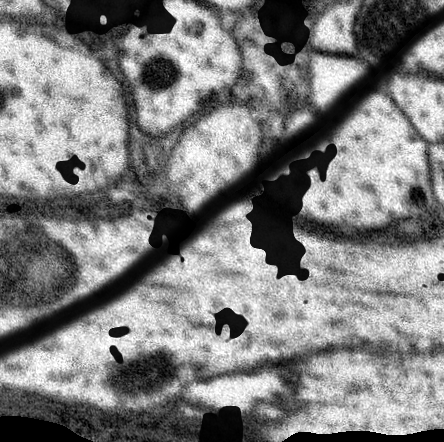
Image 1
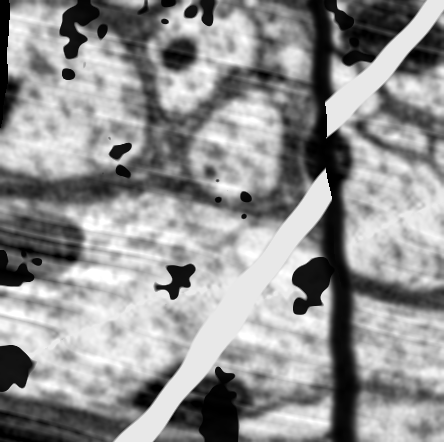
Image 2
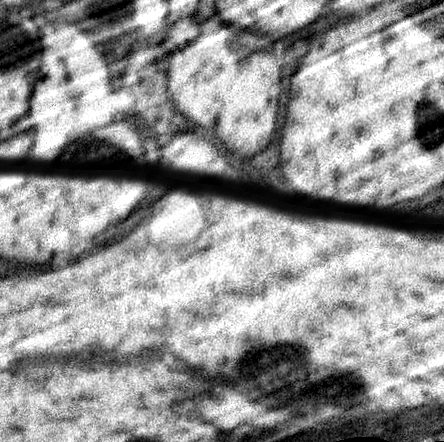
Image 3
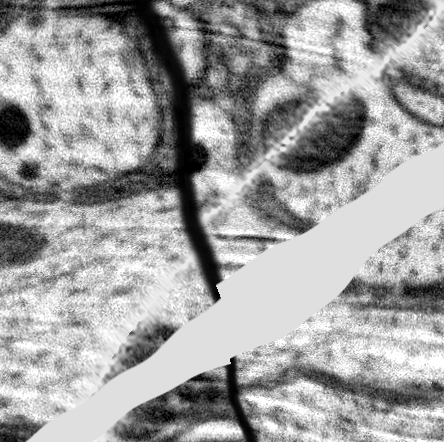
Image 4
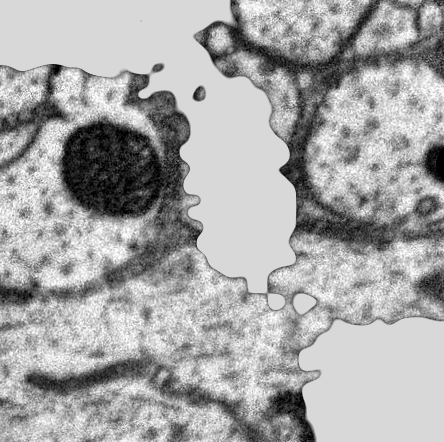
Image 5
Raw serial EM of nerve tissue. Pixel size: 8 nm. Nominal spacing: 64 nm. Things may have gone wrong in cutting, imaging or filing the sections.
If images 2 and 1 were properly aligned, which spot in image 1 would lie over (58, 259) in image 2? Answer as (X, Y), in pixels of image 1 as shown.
(46, 284)

